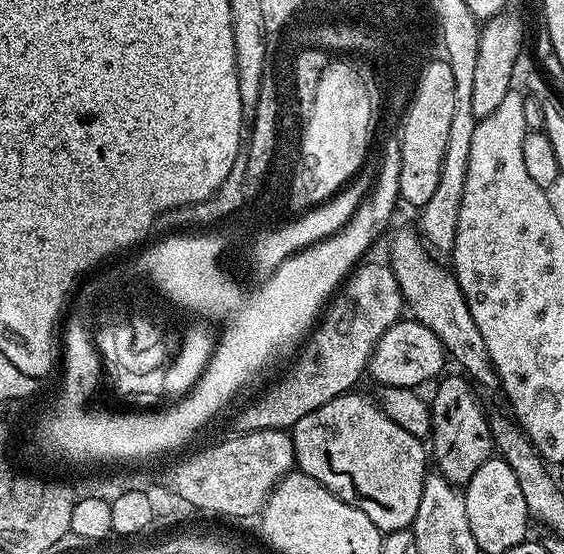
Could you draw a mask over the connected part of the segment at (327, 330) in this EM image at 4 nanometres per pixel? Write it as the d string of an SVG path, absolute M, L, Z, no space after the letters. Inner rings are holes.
M363 261L342 282L340 289L334 294L332 301L325 307L320 321L310 331L304 345L296 354L294 367L275 384L271 390L266 390L247 410L238 414L239 431L248 430L284 430L289 431L308 412L316 412L320 404L328 404L328 400L336 400L336 396L349 394L354 386L361 380L362 374L367 373L370 357L374 355L374 349L384 334L403 317L404 301L400 284L389 264L383 262Z

